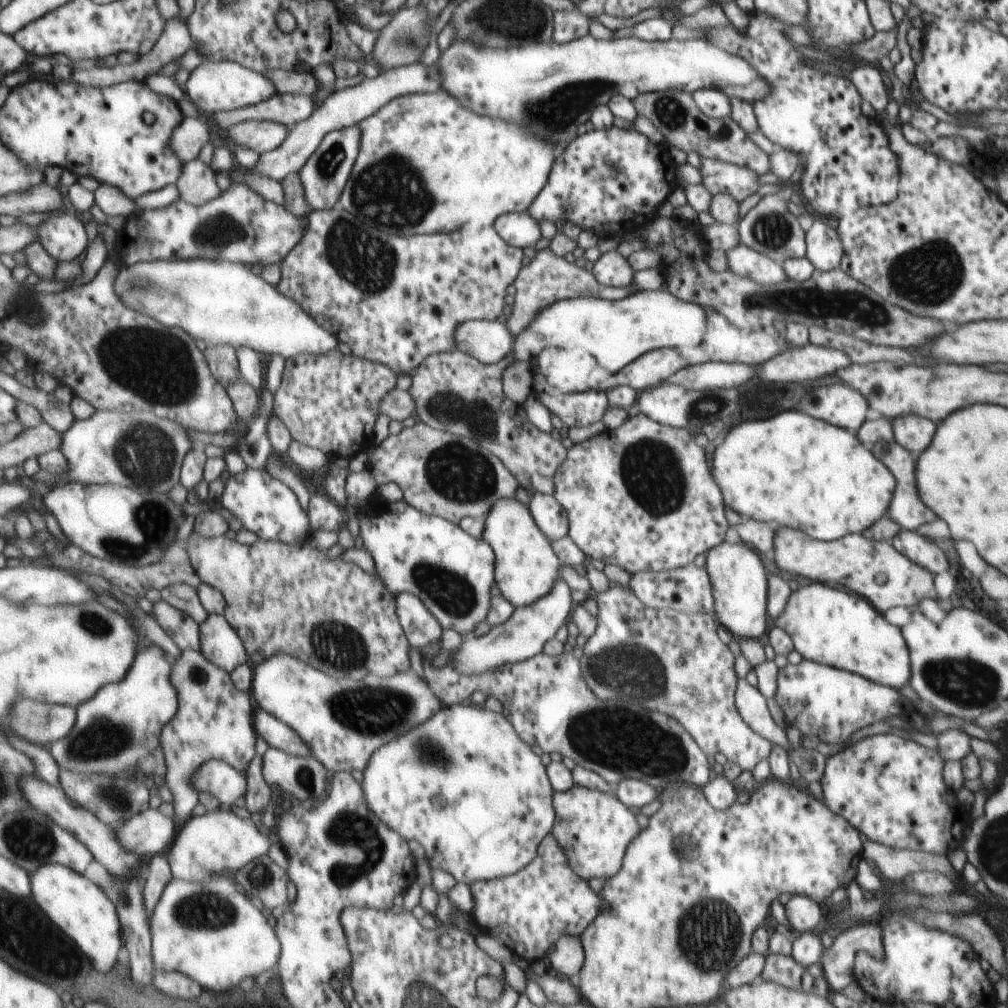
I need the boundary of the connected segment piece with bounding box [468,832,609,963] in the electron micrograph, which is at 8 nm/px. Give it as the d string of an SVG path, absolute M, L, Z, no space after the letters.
M551 832L524 869L508 877L473 882L468 888L473 898L469 915L479 932L495 936L511 955L528 963L541 960L561 936L580 935L601 910L609 910L587 881L569 868L567 856Z

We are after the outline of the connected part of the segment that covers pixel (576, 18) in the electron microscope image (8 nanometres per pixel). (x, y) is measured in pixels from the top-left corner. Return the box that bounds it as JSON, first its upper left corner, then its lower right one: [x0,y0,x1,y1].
[551,7,588,44]

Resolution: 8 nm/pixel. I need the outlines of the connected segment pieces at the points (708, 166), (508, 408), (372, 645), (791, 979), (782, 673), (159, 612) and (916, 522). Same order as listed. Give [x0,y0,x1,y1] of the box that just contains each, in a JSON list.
[[697,156,759,203],[408,350,568,495],[187,533,410,680],[759,953,805,990],[773,659,917,746],[153,600,201,653],[873,442,937,531]]

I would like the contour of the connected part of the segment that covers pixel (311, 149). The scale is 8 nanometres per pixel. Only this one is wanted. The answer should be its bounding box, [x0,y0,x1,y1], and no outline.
[245,63,441,182]

